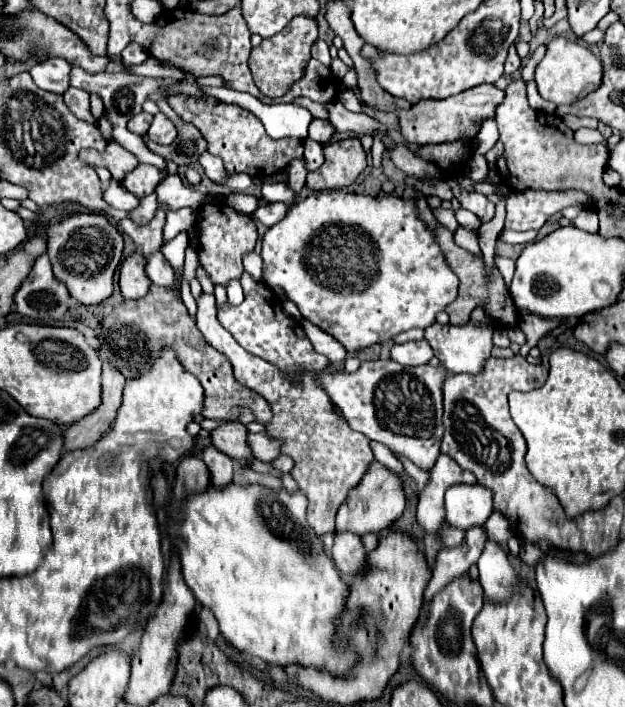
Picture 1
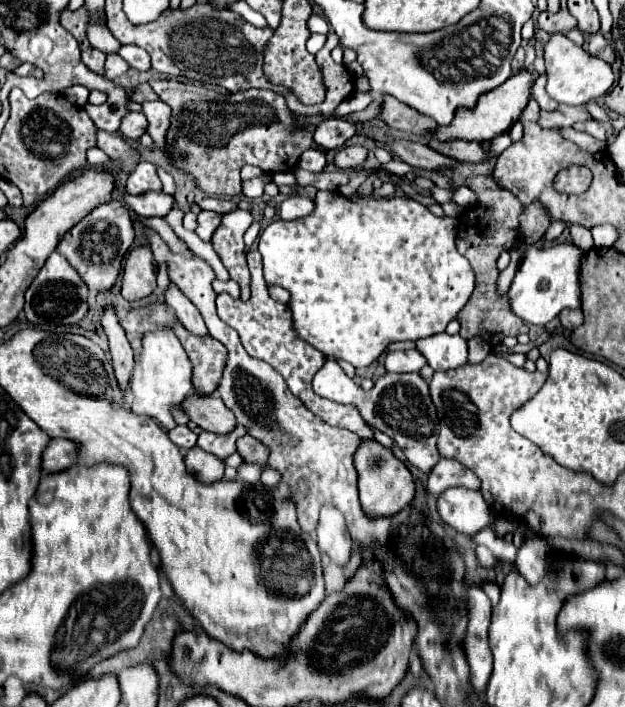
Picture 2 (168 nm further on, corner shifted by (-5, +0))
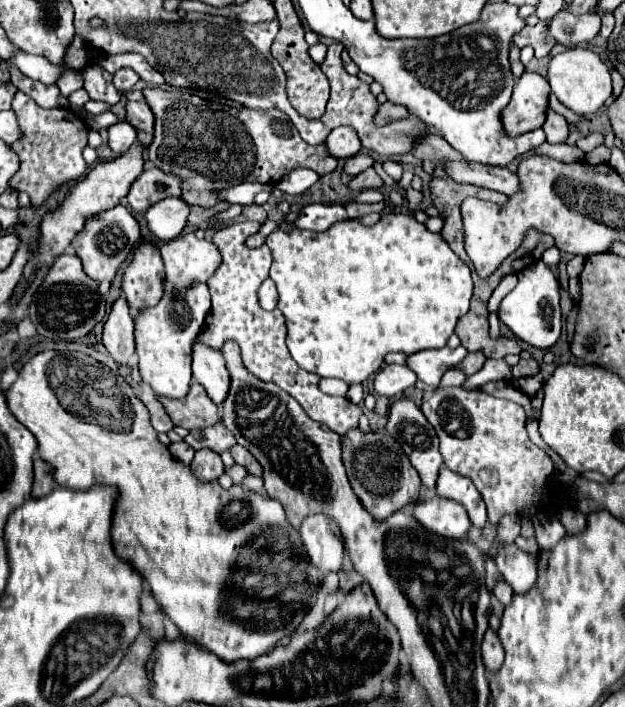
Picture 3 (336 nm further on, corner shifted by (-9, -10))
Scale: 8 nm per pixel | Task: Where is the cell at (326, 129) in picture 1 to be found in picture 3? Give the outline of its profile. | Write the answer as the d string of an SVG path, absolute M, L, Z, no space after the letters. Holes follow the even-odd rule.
M337 127L327 137L327 149L335 159L347 159L361 151L361 141L351 127Z

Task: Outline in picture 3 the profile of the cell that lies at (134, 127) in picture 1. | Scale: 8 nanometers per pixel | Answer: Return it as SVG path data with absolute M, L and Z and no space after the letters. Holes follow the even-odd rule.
M121 121L121 123L115 123L107 129L109 137L107 137L107 147L115 153L125 153L135 141L137 141L137 131L127 123L127 121Z

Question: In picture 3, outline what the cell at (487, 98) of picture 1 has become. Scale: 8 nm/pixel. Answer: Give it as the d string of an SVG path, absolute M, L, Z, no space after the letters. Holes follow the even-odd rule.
M525 71L513 89L511 103L503 109L501 121L509 135L521 135L543 127L549 109L551 87L539 73Z

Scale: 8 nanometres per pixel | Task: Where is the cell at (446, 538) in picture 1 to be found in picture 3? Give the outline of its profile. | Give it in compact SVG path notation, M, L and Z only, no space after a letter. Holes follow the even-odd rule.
M503 581L495 587L495 591L493 591L493 593L495 593L495 597L497 597L505 607L507 607L507 603L509 603L509 601L511 601L511 597L513 597L513 589L511 589L509 585L505 585Z

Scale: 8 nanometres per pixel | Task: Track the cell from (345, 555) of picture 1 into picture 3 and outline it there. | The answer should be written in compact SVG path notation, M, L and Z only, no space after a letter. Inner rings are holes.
M309 515L299 527L311 563L321 573L339 571L343 565L345 543L339 525L325 515Z

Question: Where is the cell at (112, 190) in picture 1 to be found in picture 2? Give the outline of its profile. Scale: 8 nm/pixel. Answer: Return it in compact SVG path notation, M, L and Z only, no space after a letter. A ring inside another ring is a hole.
M149 191L141 195L125 193L123 203L139 217L153 217L153 215L165 217L173 205L173 195L167 195L163 191Z

